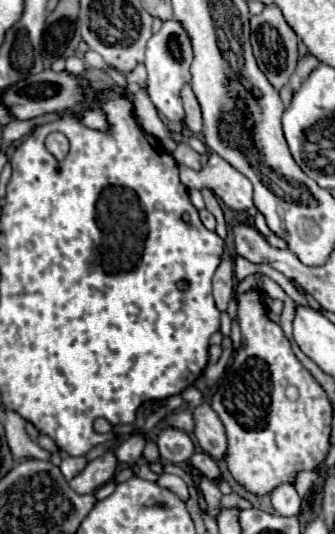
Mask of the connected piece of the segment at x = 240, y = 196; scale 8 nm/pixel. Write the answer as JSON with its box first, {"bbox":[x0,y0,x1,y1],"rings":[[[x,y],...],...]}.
{"bbox":[179,153,253,211],"rings":[[[217,153],[199,171],[179,167],[180,180],[187,189],[211,189],[229,209],[247,211],[253,207],[253,185]]]}

